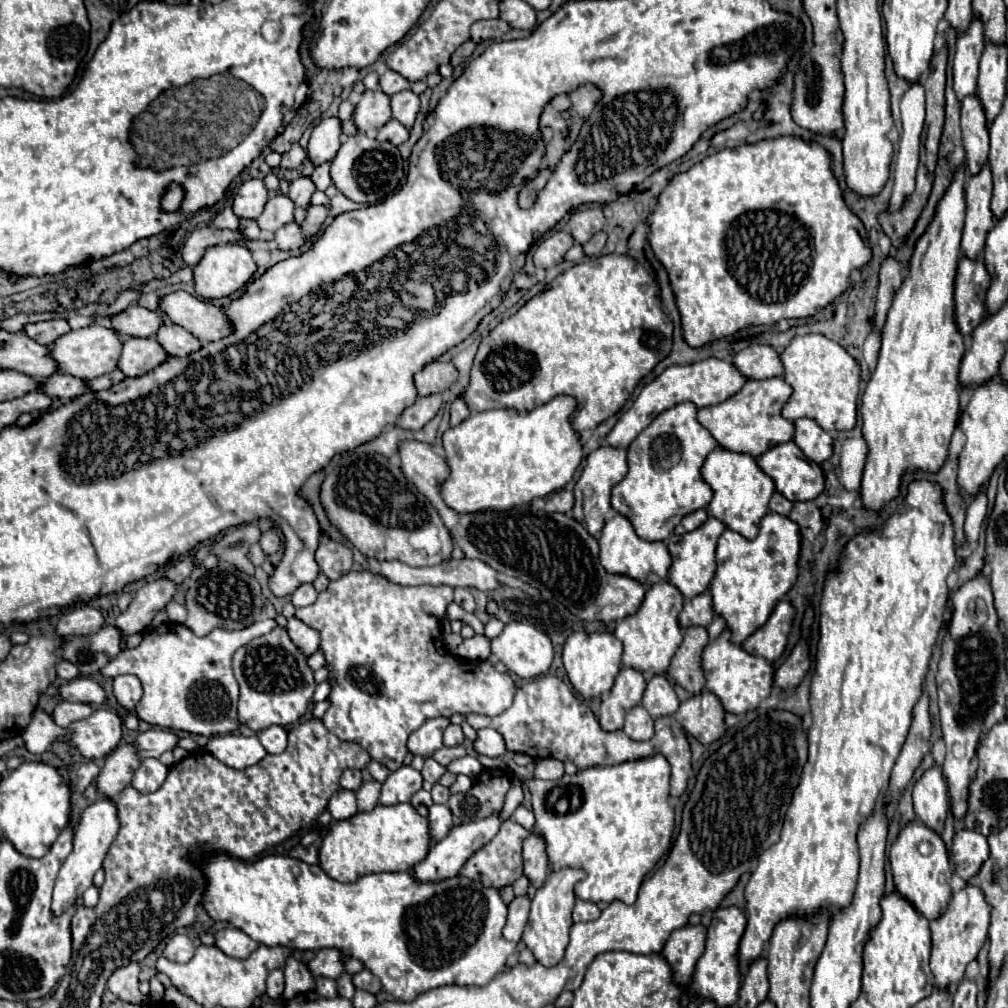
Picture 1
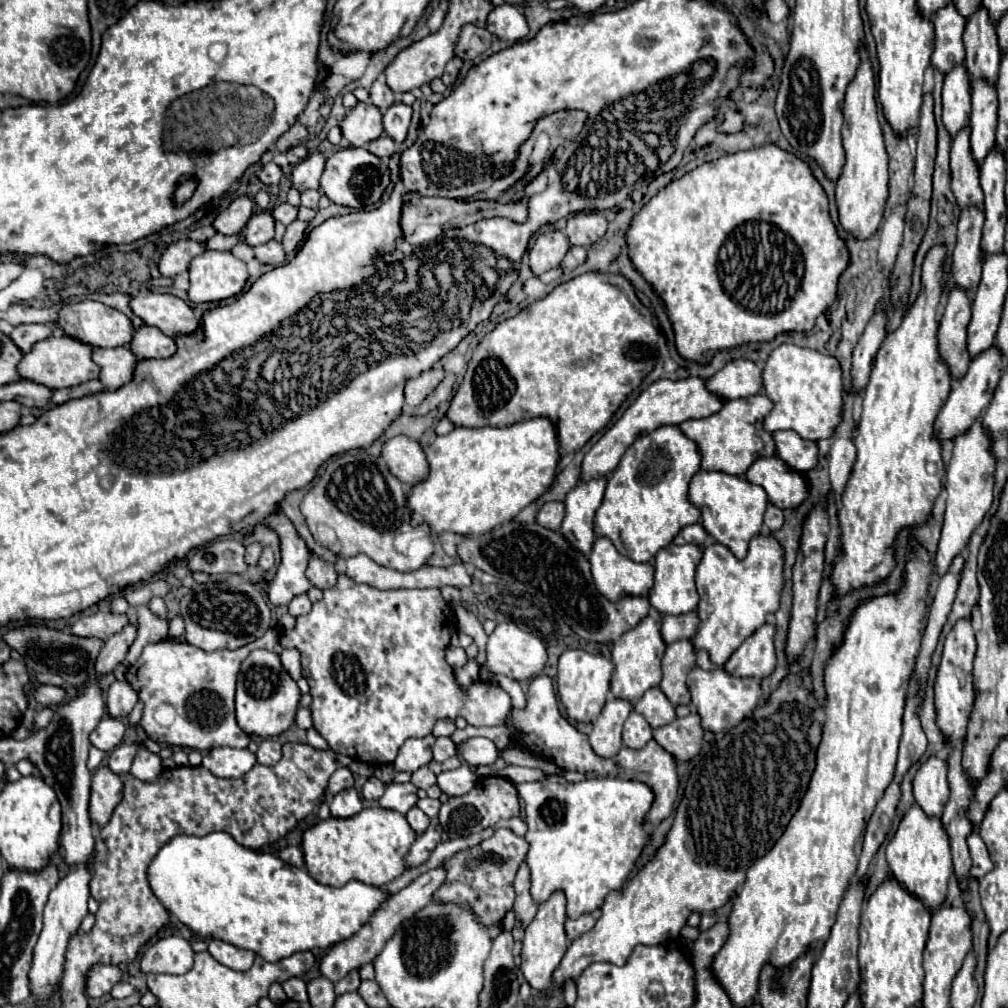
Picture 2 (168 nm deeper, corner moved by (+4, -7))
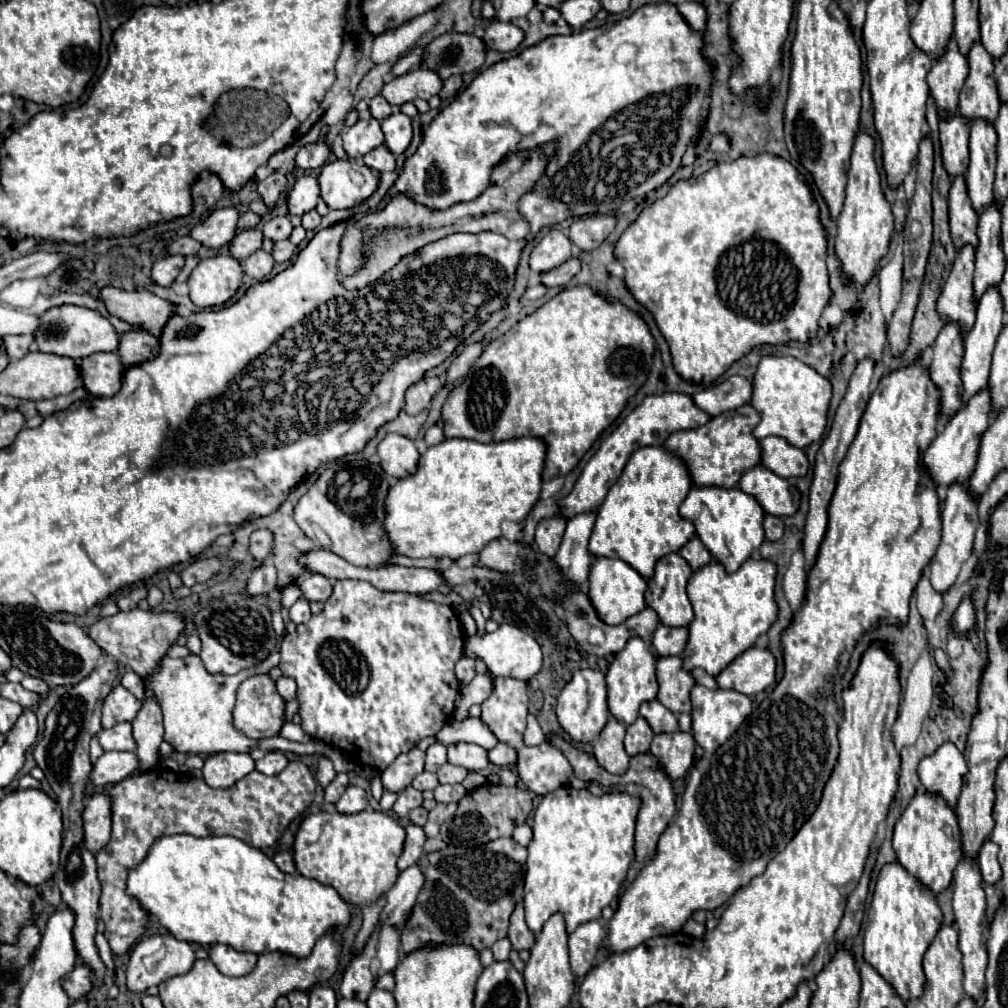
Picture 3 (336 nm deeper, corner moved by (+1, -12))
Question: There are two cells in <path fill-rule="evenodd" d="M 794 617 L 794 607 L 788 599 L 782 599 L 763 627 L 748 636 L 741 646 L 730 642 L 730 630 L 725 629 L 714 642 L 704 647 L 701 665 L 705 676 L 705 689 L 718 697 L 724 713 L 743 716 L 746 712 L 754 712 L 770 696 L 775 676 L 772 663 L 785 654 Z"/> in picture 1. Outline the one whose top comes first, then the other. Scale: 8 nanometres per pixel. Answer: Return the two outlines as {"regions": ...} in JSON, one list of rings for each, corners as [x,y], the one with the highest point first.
{"regions":[[[[782,599],[770,613],[763,627],[758,628],[742,642],[742,649],[751,656],[765,658],[771,664],[779,660],[785,654],[794,617],[794,607],[788,599]]],[[[725,629],[714,642],[707,644],[702,651],[701,665],[705,676],[705,689],[718,697],[724,713],[743,716],[746,712],[754,712],[770,696],[775,669],[765,658],[751,656],[742,646],[732,644],[730,637],[730,630]]]]}

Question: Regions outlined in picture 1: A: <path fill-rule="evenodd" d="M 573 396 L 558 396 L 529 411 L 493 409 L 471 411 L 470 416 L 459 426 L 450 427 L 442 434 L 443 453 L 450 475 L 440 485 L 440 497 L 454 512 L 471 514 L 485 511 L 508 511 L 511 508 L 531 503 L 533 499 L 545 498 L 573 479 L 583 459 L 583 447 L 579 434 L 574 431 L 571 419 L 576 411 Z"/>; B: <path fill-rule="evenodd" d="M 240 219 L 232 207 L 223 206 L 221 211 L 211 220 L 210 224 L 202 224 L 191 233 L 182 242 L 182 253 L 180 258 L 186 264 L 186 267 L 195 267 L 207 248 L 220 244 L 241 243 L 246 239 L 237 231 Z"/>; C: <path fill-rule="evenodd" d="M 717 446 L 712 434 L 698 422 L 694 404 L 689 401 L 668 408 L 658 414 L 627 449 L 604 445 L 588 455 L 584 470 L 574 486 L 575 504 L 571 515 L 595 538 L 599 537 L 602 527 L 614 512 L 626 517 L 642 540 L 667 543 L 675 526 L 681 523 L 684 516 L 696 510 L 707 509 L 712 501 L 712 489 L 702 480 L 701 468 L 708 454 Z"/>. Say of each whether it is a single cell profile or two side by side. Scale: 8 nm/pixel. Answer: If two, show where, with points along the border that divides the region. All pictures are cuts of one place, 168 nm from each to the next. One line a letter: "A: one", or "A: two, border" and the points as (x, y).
A: one
B: two, border (209, 224), (216, 228), (236, 230)
C: two, border (627, 449), (627, 471), (611, 488), (610, 505), (613, 511)

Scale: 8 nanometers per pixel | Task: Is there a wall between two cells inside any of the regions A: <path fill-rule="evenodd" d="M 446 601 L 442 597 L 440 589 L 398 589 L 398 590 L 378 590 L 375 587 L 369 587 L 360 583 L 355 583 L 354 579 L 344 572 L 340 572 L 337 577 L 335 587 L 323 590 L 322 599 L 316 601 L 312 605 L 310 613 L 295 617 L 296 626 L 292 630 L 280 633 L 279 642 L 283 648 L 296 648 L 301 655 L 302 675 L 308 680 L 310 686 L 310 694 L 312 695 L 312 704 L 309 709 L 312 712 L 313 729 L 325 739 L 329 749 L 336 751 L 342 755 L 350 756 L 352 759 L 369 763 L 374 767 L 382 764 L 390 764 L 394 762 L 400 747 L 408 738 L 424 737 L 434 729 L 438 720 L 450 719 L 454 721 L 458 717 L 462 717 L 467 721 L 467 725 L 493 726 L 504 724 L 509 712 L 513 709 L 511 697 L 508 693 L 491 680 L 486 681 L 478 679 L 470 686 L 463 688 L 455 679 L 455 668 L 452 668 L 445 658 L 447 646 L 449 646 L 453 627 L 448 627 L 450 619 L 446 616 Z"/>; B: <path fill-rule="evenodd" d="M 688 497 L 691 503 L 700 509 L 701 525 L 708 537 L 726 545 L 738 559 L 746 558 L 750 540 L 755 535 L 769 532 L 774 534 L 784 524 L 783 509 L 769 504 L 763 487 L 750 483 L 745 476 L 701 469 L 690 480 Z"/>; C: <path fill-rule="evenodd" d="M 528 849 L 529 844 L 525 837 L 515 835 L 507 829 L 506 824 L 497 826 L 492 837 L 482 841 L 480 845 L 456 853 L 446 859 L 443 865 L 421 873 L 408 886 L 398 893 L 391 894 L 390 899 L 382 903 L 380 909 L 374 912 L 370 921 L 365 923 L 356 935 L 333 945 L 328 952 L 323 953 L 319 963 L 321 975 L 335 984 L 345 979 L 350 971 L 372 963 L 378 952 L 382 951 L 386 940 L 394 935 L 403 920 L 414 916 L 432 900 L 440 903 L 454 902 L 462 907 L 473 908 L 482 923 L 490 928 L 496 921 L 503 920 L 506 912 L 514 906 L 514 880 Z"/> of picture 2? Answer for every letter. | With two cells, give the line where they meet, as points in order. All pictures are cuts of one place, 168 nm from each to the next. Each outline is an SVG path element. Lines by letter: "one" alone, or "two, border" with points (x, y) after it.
A: one
B: two, border (769, 504), (762, 516), (764, 532)
C: two, border (443, 865), (446, 872), (445, 880), (433, 893), (434, 899)

